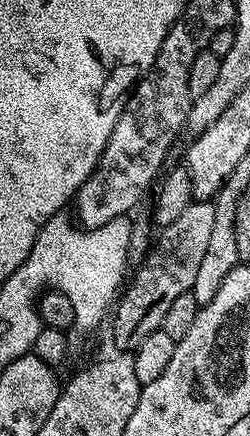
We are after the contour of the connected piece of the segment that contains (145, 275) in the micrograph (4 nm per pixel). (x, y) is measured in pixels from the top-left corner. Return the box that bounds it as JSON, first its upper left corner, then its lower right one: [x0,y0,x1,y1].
[112,201,216,352]

